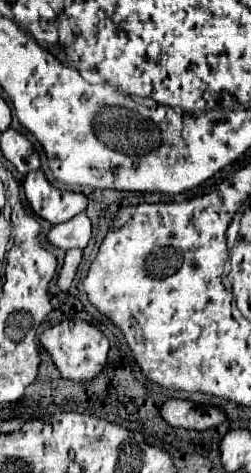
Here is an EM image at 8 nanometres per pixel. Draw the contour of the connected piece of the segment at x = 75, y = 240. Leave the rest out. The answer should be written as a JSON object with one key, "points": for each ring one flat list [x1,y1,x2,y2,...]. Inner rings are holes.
{"points":[[85,212,73,216,69,222,53,226,47,232,47,240,53,246,61,248,63,252,71,250,71,248,83,250,87,246,89,238,91,238,91,222,89,222,89,218,87,218]]}

